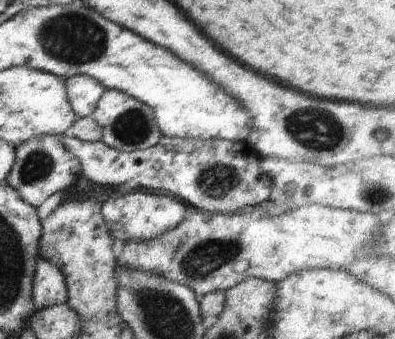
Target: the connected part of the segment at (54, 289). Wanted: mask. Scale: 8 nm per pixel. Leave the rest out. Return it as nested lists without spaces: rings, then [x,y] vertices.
[[[43,259],[35,266],[32,303],[35,311],[68,303],[66,280],[52,262]]]

